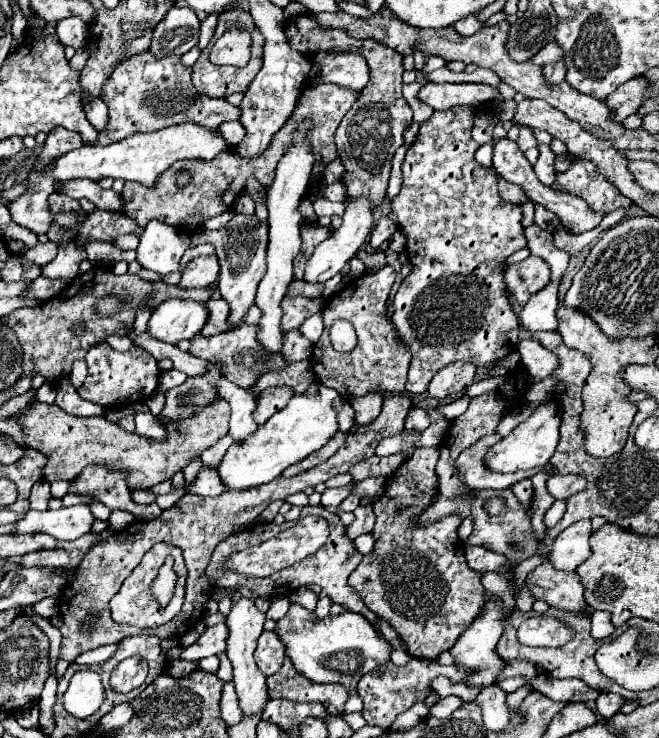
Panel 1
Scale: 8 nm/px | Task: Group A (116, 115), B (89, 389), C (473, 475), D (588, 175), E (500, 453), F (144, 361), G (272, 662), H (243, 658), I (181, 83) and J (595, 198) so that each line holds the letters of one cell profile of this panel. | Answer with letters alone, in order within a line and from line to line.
A I
B F
C
D J
E
G
H

